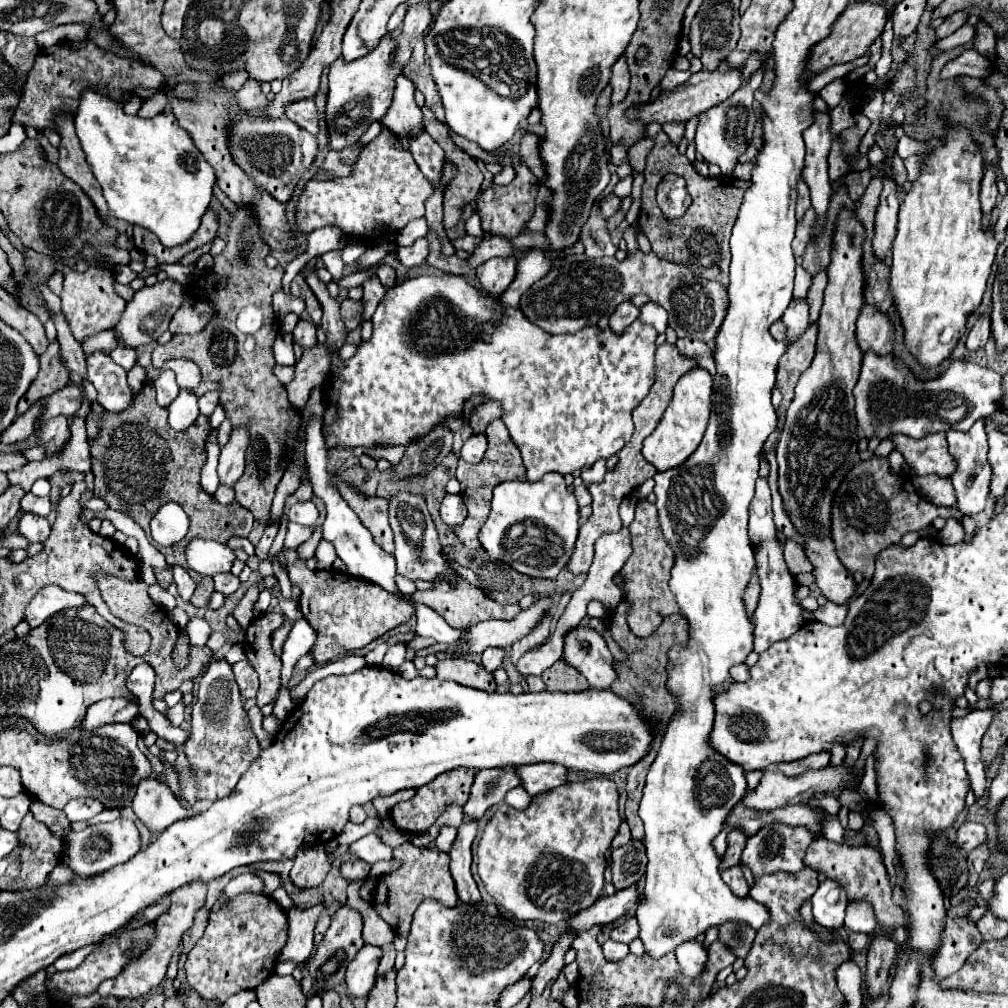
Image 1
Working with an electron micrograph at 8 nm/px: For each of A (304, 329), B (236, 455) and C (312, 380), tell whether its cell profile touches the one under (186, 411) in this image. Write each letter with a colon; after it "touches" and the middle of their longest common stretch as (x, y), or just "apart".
A: apart
B: apart
C: apart

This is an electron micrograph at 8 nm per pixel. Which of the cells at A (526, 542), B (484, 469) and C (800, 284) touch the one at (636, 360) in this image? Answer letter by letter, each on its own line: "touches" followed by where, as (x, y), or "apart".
A: touches (544, 475)
B: touches (516, 446)
C: apart

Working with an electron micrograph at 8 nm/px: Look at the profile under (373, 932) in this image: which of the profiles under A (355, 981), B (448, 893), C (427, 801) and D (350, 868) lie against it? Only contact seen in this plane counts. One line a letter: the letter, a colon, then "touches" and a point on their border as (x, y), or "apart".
A: touches (374, 944)
B: touches (381, 918)
C: apart
D: touches (357, 878)

